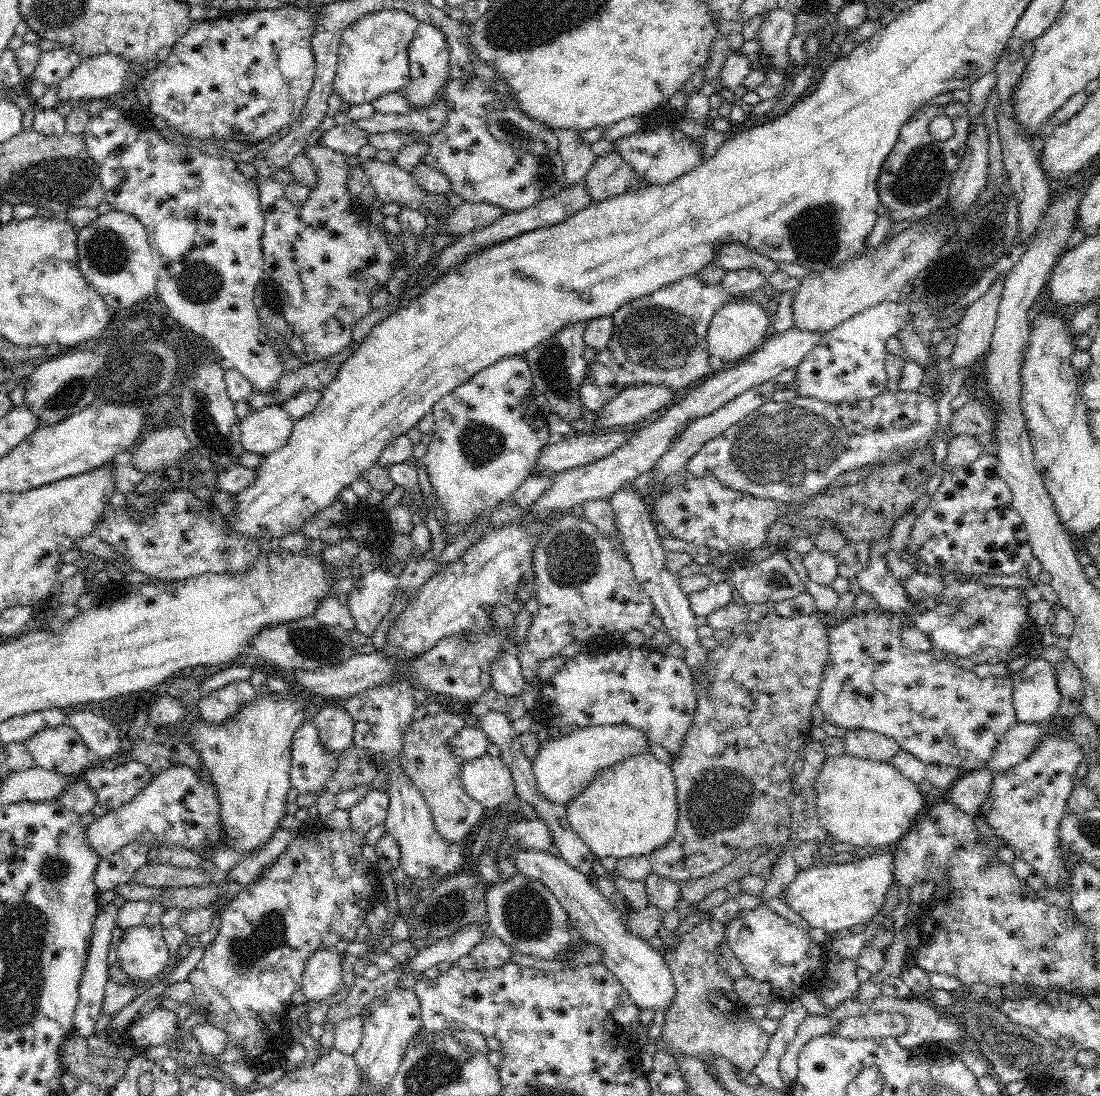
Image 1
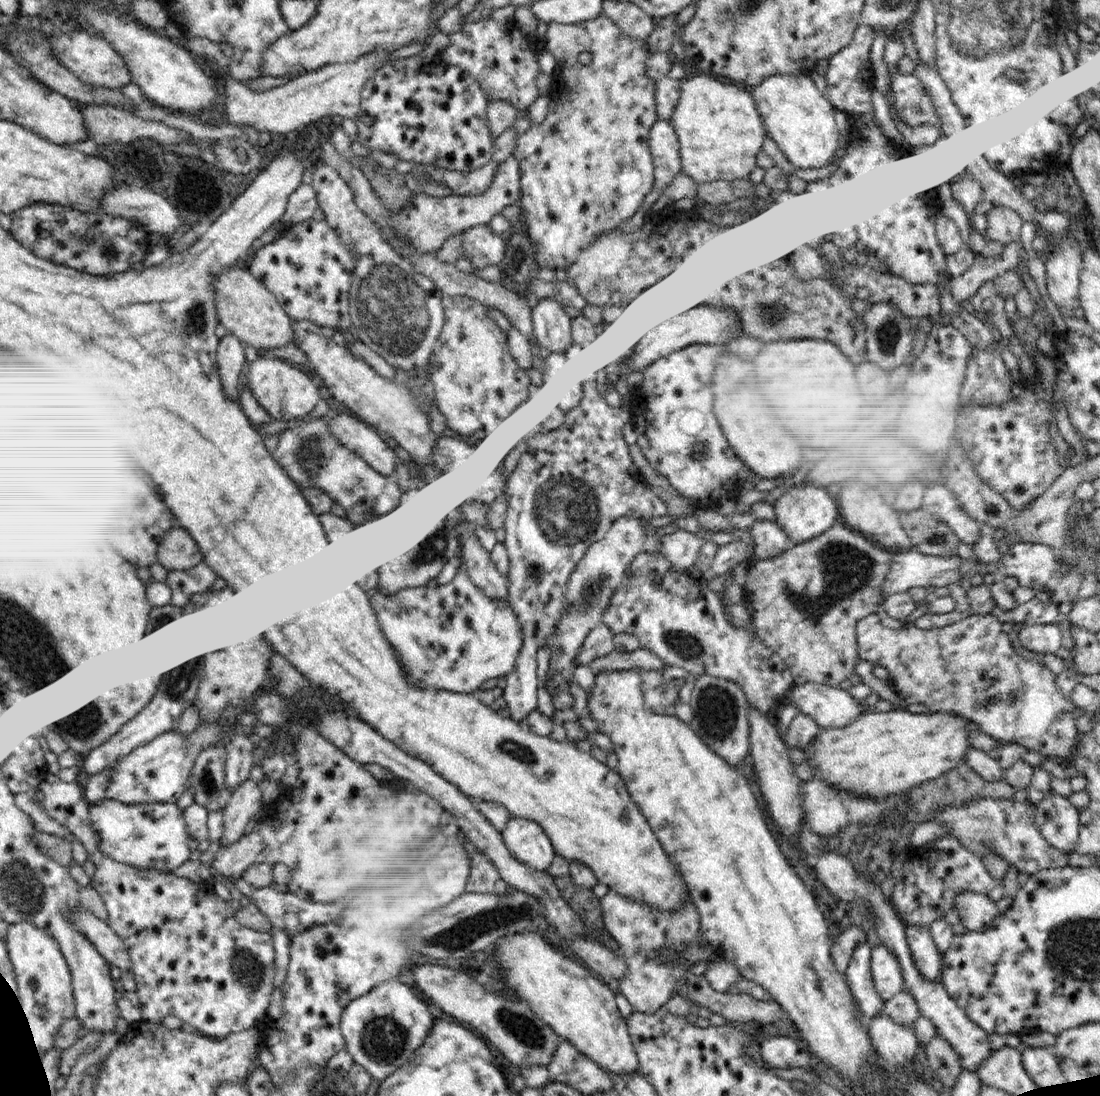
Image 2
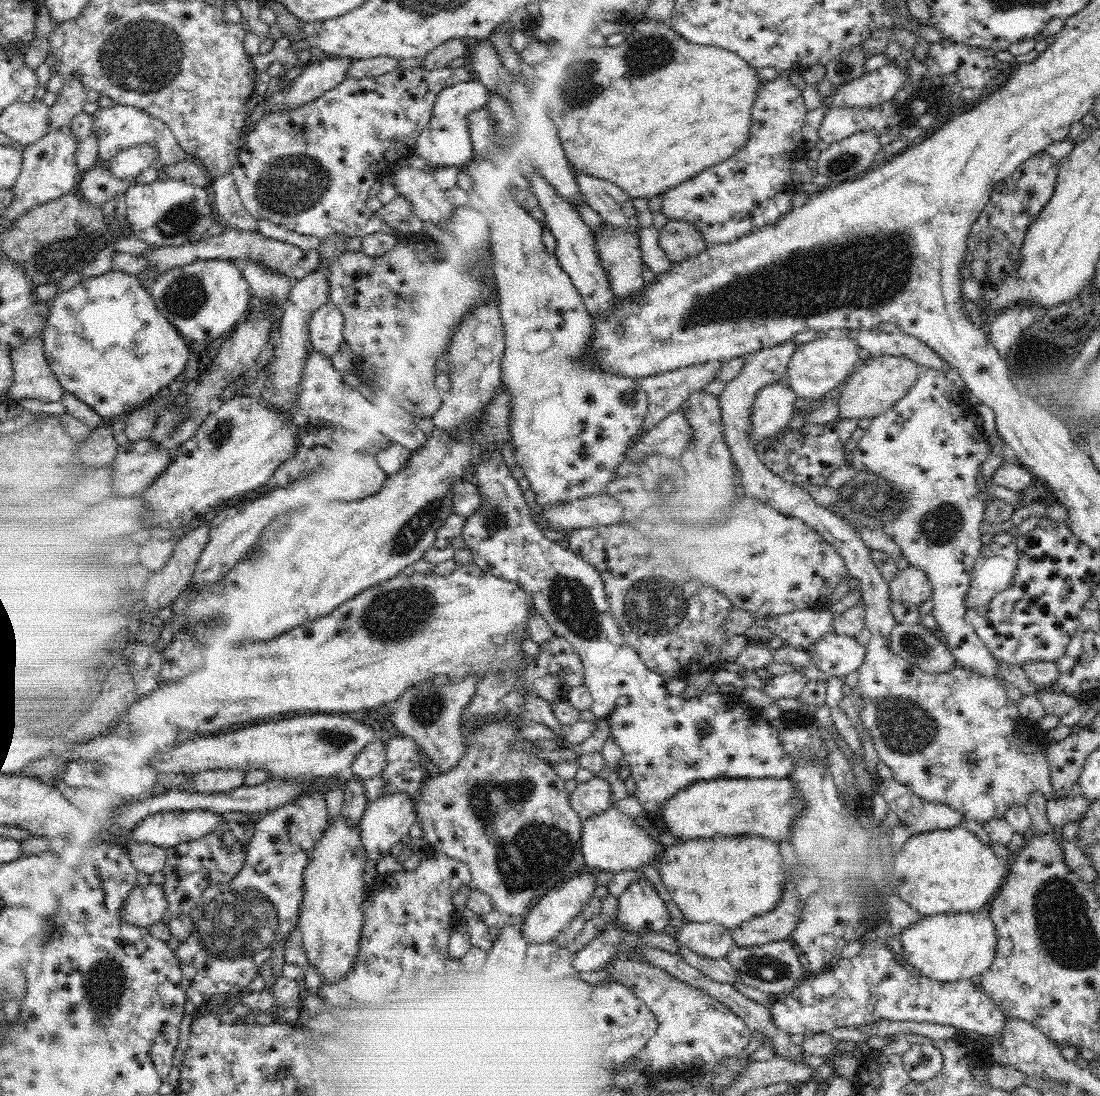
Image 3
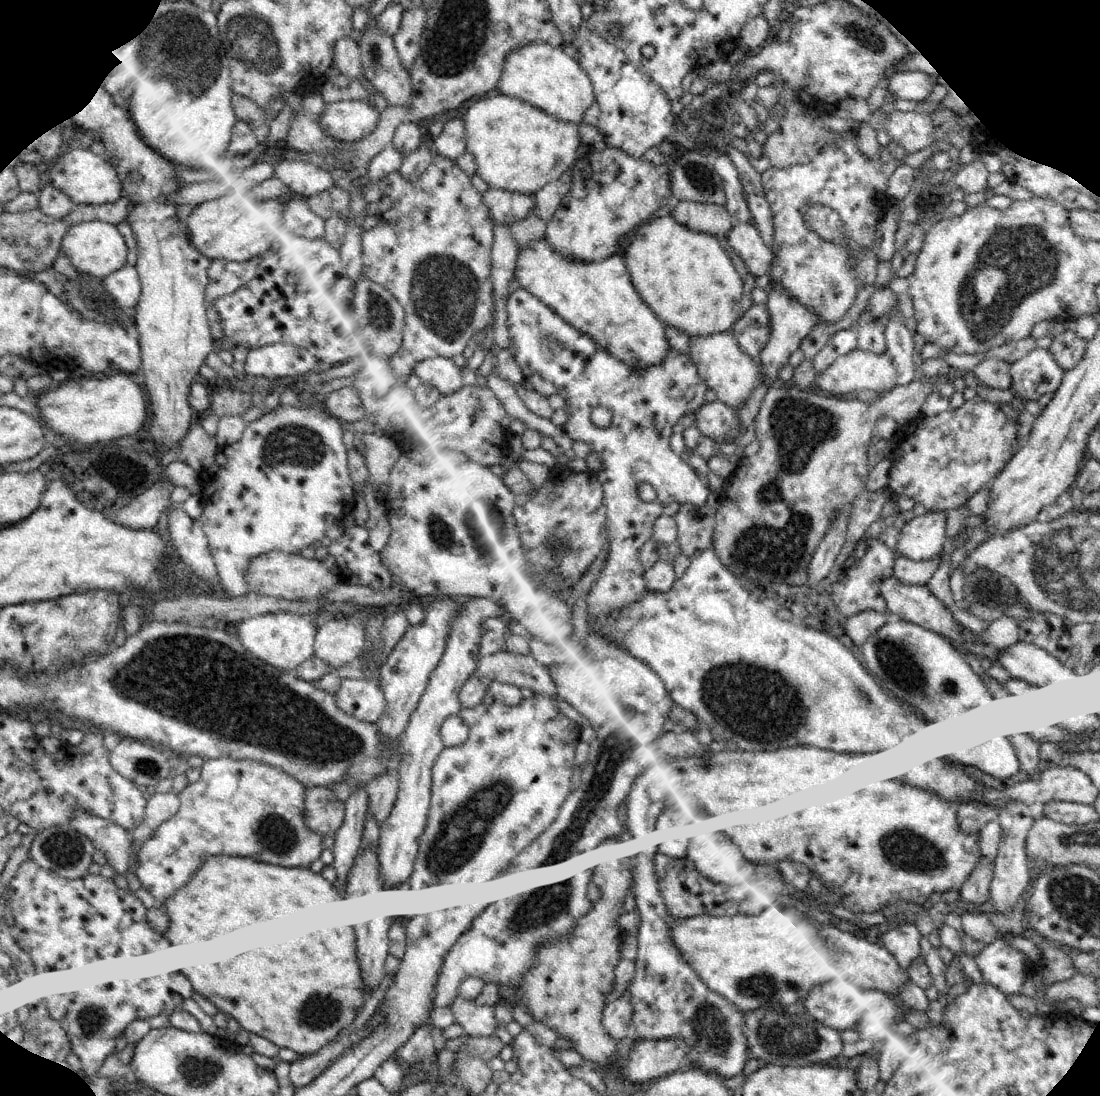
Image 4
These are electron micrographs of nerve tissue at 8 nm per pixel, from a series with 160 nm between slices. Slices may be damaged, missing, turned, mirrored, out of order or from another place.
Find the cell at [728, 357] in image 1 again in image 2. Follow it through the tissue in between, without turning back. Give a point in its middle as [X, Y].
[286, 390]

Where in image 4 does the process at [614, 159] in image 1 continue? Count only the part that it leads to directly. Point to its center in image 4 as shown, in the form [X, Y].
[324, 812]

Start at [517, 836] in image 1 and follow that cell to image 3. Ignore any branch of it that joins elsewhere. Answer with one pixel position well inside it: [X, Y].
[566, 903]

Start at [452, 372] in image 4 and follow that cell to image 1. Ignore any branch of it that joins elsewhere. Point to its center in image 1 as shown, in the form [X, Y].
[718, 595]

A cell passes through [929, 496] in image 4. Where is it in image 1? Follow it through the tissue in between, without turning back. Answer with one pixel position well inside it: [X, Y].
[322, 885]

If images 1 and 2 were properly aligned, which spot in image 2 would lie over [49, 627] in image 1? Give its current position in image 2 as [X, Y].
[776, 1002]

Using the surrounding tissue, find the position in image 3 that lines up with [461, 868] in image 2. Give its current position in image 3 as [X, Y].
[342, 422]

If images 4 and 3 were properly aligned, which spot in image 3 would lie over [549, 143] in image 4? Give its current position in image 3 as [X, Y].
[921, 898]

